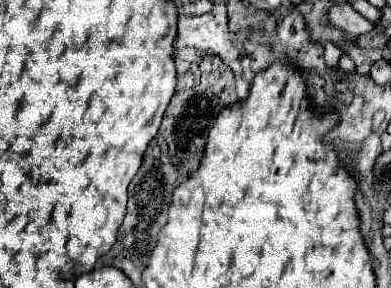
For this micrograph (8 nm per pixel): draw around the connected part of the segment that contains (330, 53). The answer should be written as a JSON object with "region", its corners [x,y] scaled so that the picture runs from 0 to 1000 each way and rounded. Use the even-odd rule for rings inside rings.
{"region":[[[831,146],[826,160],[831,160],[831,215],[836,215],[836,229],[862,229],[867,194],[872,194],[877,174],[857,146]]]}

